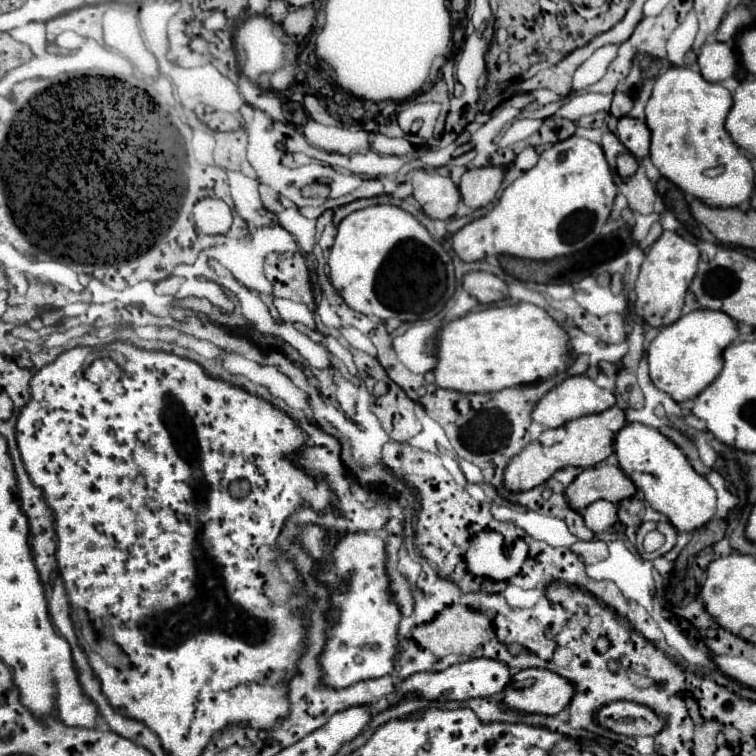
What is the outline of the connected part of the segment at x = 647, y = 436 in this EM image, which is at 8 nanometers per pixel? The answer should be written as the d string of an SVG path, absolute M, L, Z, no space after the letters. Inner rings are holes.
M627 423L615 437L615 455L619 457L619 467L645 495L645 501L665 513L677 531L693 531L703 527L713 519L717 511L717 493L709 481L699 475L685 453L657 429L643 423Z

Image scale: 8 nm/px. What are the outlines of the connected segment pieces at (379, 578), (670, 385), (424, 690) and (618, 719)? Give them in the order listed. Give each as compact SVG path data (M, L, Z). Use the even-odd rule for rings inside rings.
M305 525L299 531L299 541L307 553L315 561L329 563L329 567L319 573L319 581L327 583L333 591L331 603L335 609L335 627L329 629L329 641L321 653L323 681L329 687L343 689L363 679L375 679L393 673L395 655L401 651L397 639L401 607L393 601L393 593L389 591L389 577L385 571L385 541L369 533L347 533L331 549L325 543L325 531L321 527ZM343 581L349 581L349 593L337 593Z
M695 309L675 323L661 327L647 349L651 381L675 401L697 397L723 369L723 351L739 337L737 323L723 311Z
M469 659L457 665L451 665L445 671L439 673L417 673L411 675L405 681L397 683L397 699L409 695L421 695L429 701L463 701L463 699L471 699L471 697L489 697L489 695L499 695L507 683L511 681L511 669L497 659Z
M613 701L597 711L599 725L629 737L657 735L665 727L665 717L635 701Z

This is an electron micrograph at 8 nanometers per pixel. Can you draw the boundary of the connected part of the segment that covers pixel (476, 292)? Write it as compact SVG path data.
M485 271L467 273L463 277L463 289L483 305L503 301L509 295L507 283L503 279L499 279L497 275L485 273Z

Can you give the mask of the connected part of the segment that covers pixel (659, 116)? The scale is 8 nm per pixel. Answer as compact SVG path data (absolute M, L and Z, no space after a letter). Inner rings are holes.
M669 67L661 77L657 77L653 85L653 93L645 107L645 123L651 129L651 161L661 171L663 177L673 181L679 189L695 195L709 207L737 207L747 201L755 189L755 171L751 161L737 149L731 137L725 131L725 117L733 105L731 93L721 87L721 83L709 83L701 77L701 73L691 71L687 67ZM711 167L723 167L723 173L717 177L707 177L705 171Z

